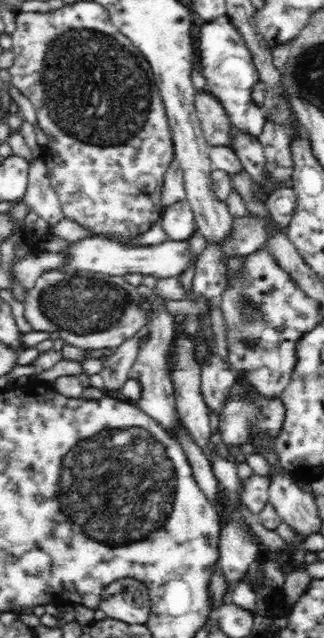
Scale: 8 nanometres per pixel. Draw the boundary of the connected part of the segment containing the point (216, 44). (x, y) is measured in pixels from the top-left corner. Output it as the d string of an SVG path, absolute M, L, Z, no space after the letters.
M227 16L202 22L199 31L200 73L206 79L207 89L226 109L232 127L251 137L258 137L263 127L264 112L251 100L251 87L257 83L258 73L251 59L251 52L245 46L239 30Z

